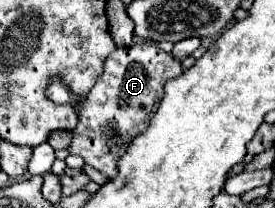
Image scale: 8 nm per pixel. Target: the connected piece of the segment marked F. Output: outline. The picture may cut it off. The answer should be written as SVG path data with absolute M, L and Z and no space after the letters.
M138 43L126 49L116 49L110 57L106 57L104 73L88 95L72 93L70 87L62 83L62 77L54 75L54 79L50 79L50 87L46 87L46 97L54 105L70 103L78 111L78 125L72 131L72 143L68 151L72 155L80 155L86 165L98 169L108 181L114 179L118 173L116 163L124 153L118 149L128 145L148 127L164 95L164 83L172 77L178 77L182 71L182 61L174 59L170 53L164 53L158 45Z

